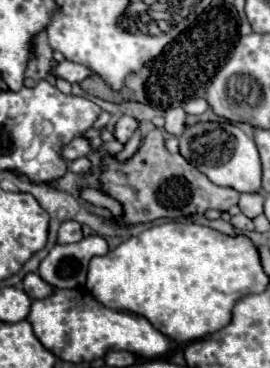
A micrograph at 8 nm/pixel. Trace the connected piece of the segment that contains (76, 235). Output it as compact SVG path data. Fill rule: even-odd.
M64 221L60 225L60 231L58 231L58 243L76 243L80 241L84 235L82 235L82 229L80 229L80 223L76 221Z

